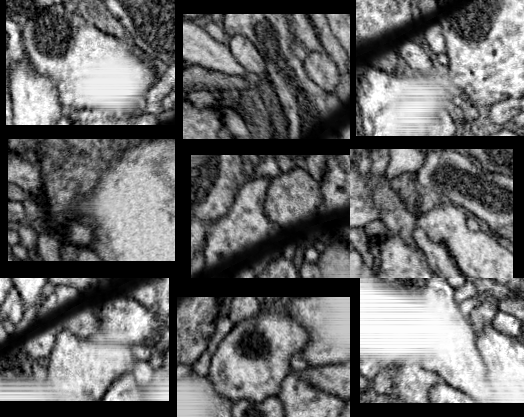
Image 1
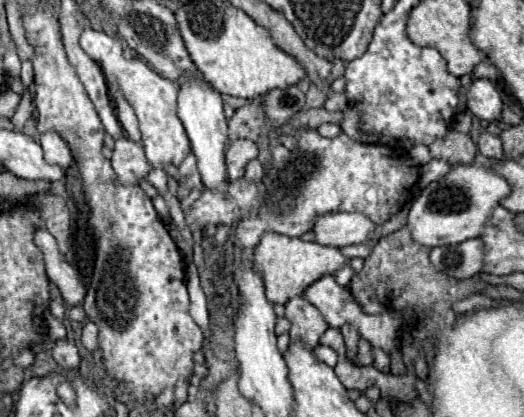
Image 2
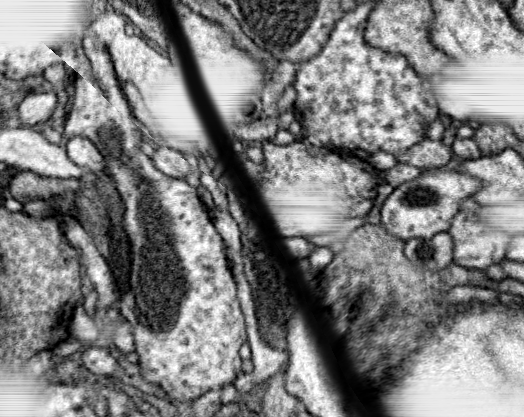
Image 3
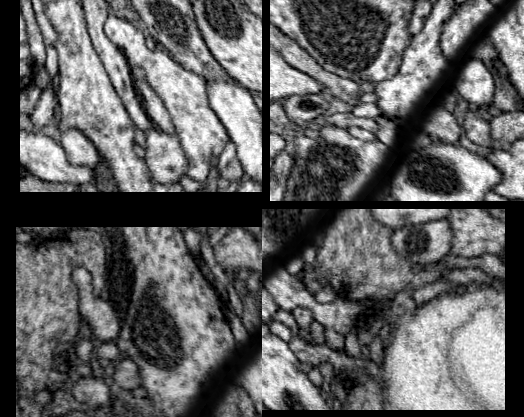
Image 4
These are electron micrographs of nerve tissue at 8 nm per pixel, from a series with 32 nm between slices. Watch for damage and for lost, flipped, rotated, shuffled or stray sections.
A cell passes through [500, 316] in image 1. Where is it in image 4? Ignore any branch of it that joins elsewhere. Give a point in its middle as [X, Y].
[280, 329]

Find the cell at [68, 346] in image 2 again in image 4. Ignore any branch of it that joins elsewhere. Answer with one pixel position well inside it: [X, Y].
[90, 391]

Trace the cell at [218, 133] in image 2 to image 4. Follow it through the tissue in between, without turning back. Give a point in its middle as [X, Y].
[234, 104]

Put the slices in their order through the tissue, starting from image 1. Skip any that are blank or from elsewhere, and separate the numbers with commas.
1, 3, 2, 4

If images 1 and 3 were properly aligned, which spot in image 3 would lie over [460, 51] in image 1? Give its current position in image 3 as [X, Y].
[150, 345]

